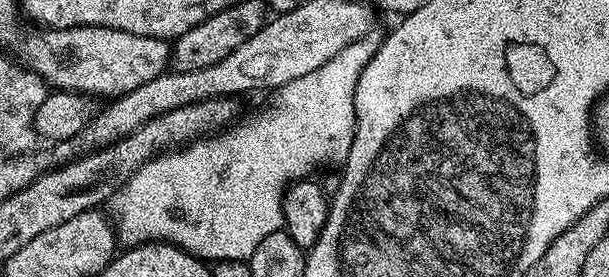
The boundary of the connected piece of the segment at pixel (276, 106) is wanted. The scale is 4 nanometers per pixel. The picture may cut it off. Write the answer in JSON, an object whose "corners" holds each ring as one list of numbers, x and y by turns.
{"corners":[[372,33,353,41,349,45,345,45,345,49,341,49,341,53,337,53,335,57,325,61,325,65,321,65,319,69,313,69,313,73,305,73,305,77,297,77,297,81,289,81,283,87,278,88,270,96,270,99,272,99,268,107,263,107,260,111,253,112,252,115,244,114,242,118,232,123,226,131,209,135,206,139,197,139,194,143,189,143,185,147,164,151,162,155,157,155,145,165,141,165,141,169,137,169,137,173,133,173,129,177,129,181,125,181,125,185,121,185,121,189,117,189,109,200,109,208,111,207,109,215,113,220,116,240,124,248,139,247,142,243,171,243,174,247,180,247,181,250,187,251,194,255,195,258,204,261,218,261,221,259,228,259,229,261,250,260,251,254,257,249,257,245,261,245,264,235,284,230,284,191,292,183,298,183,314,176,311,174,318,167,333,167,329,169,335,169,347,162,349,149,353,145,353,137,355,136,355,90,357,89,357,81,365,69,365,65,369,65,369,61,375,56,375,51,380,45,381,39,377,35]]}

